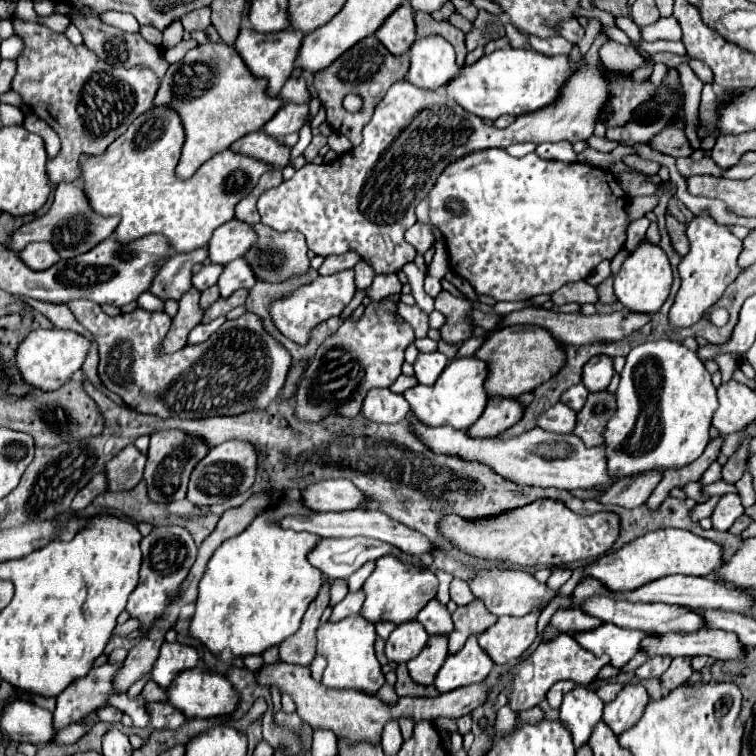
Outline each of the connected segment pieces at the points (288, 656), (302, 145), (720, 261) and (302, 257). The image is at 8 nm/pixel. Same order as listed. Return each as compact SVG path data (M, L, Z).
M325 578L325 588L317 594L317 600L309 604L309 612L305 612L297 634L287 638L279 646L281 658L285 658L289 664L299 664L299 666L309 666L315 652L317 652L317 638L315 632L319 628L319 620L323 610L329 604L329 580Z
M305 124L305 126L299 130L299 134L301 134L301 138L299 138L299 142L295 144L295 148L293 148L293 156L291 156L291 158L301 156L303 150L307 148L307 144L311 142L311 128L309 128L309 124Z
M701 212L693 218L693 222L689 222L687 236L691 242L691 250L679 264L679 276L683 284L669 312L669 320L673 326L697 324L739 274L739 266L737 266L739 242L733 234L729 234L727 226L715 224L715 220L707 212Z
M255 224L253 230L259 240L257 240L257 244L253 244L253 248L249 248L249 252L243 254L243 258L249 260L249 266L253 268L253 274L257 276L257 280L279 284L293 276L301 276L309 270L307 244L305 244L305 236L301 236L301 232L281 232L279 234L265 224Z

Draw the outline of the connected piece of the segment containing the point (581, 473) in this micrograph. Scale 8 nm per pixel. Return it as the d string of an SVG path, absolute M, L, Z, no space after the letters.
M409 412L407 416L407 426L411 434L415 434L425 446L429 446L437 454L447 454L447 456L459 456L465 462L479 462L505 480L517 484L517 486L533 486L533 488L593 488L595 484L605 484L609 486L609 474L607 474L607 464L605 464L605 448L595 446L595 448L585 448L581 440L573 434L561 436L553 434L541 428L533 428L529 432L523 432L513 438L471 438L465 430L455 430L455 428L425 428L425 424L419 424L419 420Z

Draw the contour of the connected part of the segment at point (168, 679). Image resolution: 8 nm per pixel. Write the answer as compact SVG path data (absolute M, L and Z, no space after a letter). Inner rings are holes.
M165 642L161 646L161 654L157 662L153 664L151 680L161 686L163 690L169 688L177 672L185 672L189 668L195 668L199 664L199 654L191 646L183 646L179 642Z

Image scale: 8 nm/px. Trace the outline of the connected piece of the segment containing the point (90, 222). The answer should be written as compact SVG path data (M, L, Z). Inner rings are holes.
M75 180L71 184L59 184L55 188L55 200L53 200L49 212L33 222L21 226L17 232L13 232L13 236L9 240L9 248L13 252L21 252L31 242L49 242L49 244L53 244L53 248L59 252L61 258L73 258L73 256L89 252L101 240L109 238L115 232L119 220L121 220L119 216L109 216L109 218L97 216L97 212L93 212L89 208L89 202L85 200L85 192L81 192L81 180Z

